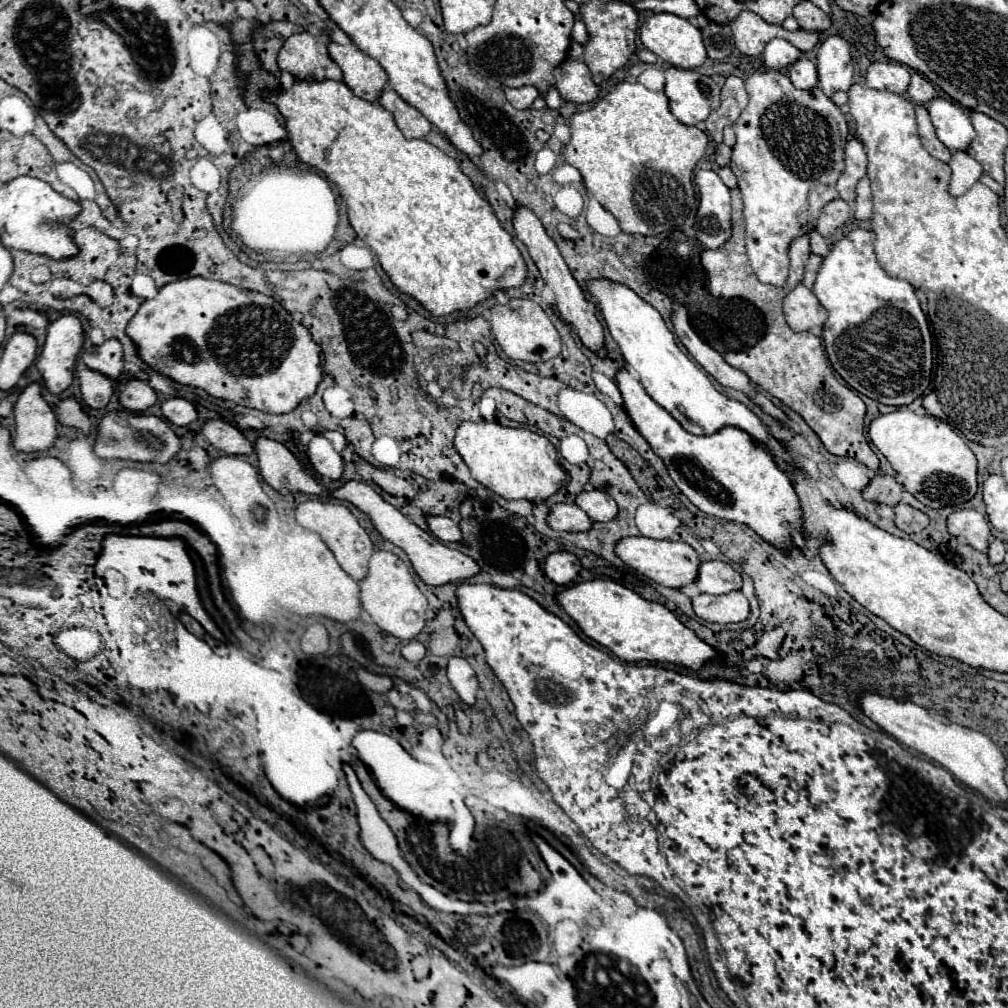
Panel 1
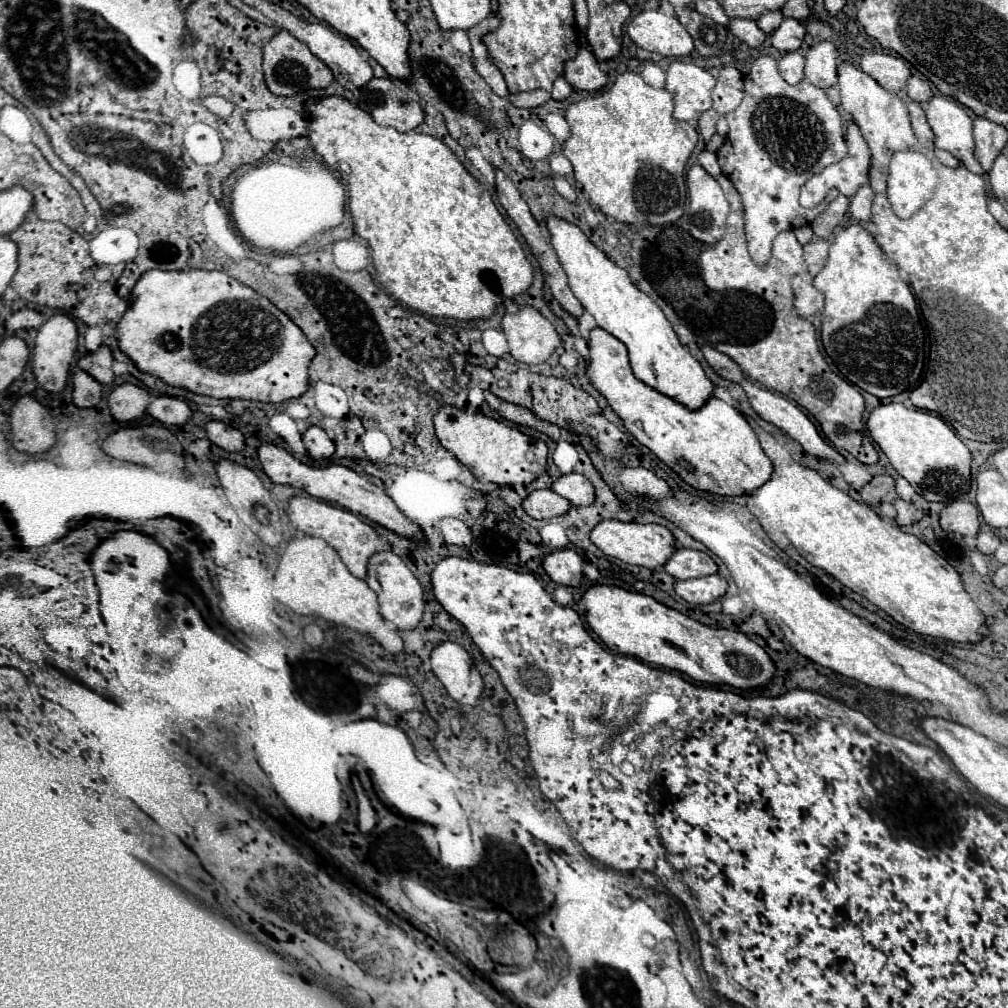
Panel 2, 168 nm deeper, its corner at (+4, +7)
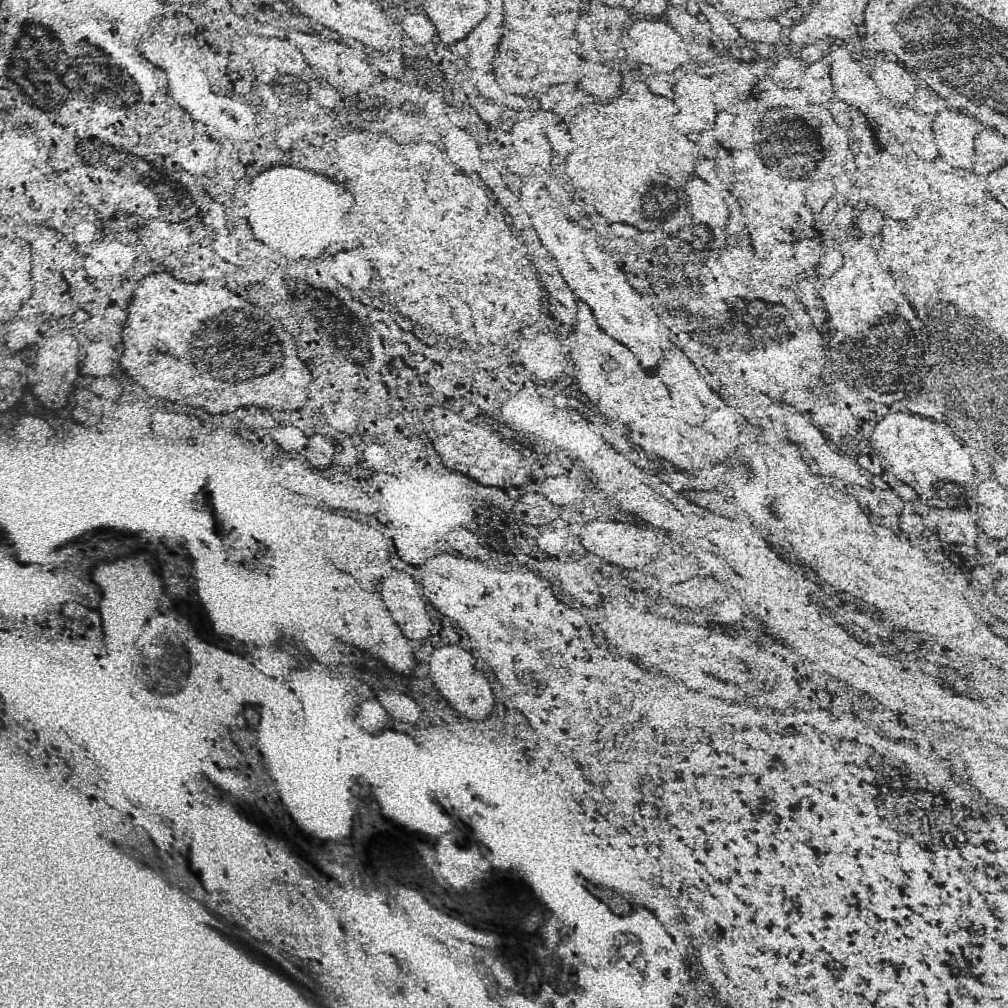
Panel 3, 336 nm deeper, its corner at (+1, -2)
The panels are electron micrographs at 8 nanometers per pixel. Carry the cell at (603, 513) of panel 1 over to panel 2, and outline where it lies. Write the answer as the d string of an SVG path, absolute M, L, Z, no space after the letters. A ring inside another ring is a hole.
M564 474L554 484L552 490L564 496L572 506L590 506L594 502L594 486L582 474Z

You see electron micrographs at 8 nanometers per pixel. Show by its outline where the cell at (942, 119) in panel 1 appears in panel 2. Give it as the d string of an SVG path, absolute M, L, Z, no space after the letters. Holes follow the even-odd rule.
M932 96L924 104L924 112L936 136L934 138L936 148L952 152L964 162L964 166L970 172L984 176L986 172L972 154L974 152L973 123L966 110L948 96Z

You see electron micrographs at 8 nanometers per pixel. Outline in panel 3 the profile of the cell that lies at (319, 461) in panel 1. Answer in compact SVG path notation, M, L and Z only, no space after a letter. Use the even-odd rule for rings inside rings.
M319 433L313 435L309 451L307 451L307 461L317 469L323 469L325 465L329 465L333 461L333 445L331 445L331 441L327 437L319 435Z

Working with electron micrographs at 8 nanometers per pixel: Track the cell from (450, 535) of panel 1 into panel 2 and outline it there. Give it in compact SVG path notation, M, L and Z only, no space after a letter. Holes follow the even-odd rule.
M442 518L440 520L440 530L444 532L444 540L456 546L470 546L472 544L472 534L470 528L456 518Z

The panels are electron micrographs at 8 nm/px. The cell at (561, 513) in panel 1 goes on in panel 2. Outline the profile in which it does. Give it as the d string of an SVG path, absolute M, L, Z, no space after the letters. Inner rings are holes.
M534 490L524 500L524 510L532 518L548 520L554 516L566 514L566 510L570 510L570 502L566 502L566 498L562 498L554 490Z

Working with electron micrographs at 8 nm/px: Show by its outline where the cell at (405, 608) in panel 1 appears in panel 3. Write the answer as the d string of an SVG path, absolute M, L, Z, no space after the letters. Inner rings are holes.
M393 573L381 585L381 599L385 607L391 611L393 619L401 627L401 631L421 643L431 635L431 623L425 617L425 603L421 601L413 579L405 573Z

